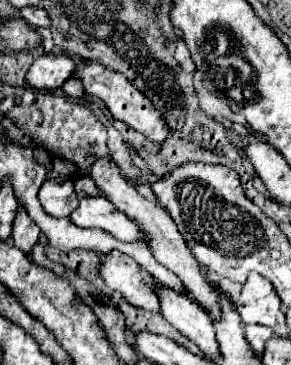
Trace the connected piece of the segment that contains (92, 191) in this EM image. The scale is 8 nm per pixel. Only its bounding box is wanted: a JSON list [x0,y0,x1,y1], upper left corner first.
[76,176,98,196]

